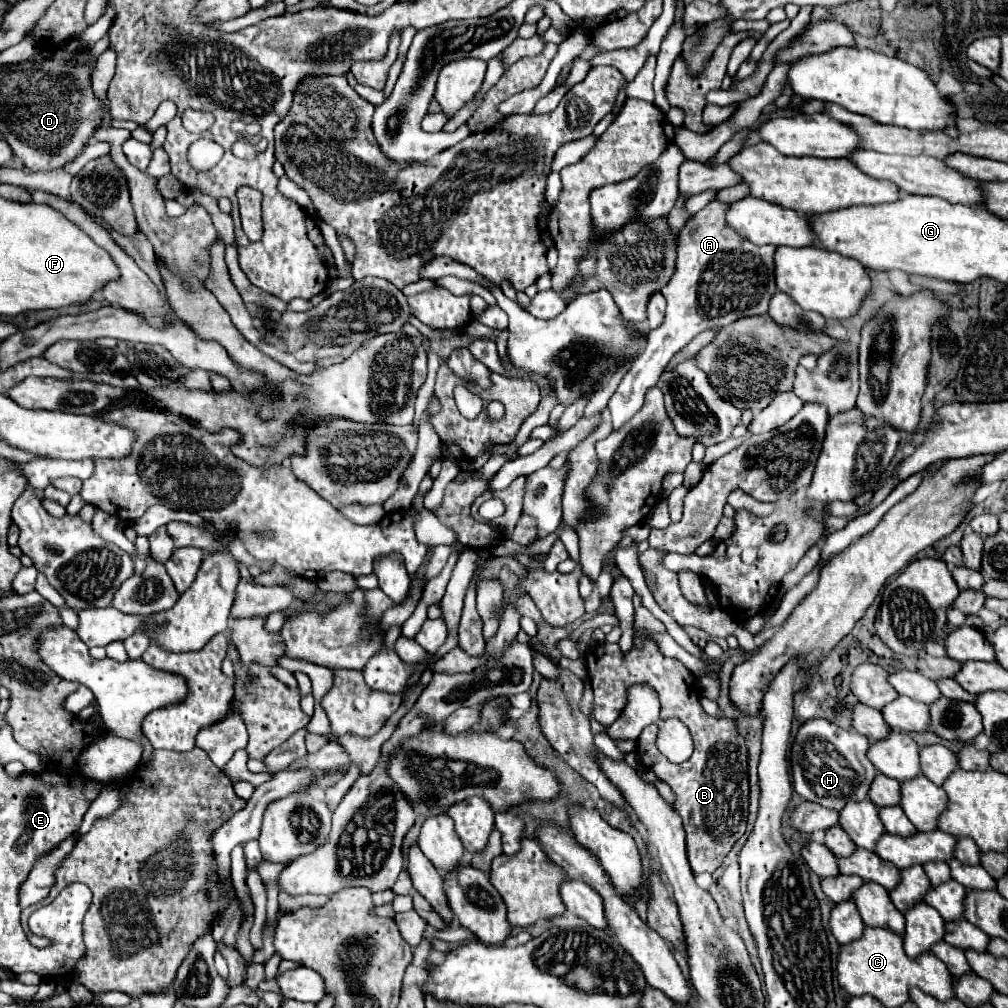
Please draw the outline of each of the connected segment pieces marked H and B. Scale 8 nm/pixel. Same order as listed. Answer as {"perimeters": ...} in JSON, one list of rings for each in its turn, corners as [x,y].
{"perimeters":[[[[824,719],[806,721],[798,729],[790,749],[794,791],[806,801],[820,803],[822,807],[830,807],[834,811],[840,811],[846,801],[868,799],[870,783],[878,775],[876,767],[870,763],[870,759],[866,759],[868,747],[870,741],[856,731],[846,731]]],[[[634,595],[634,629],[636,635],[642,637],[644,645],[632,647],[624,653],[617,643],[605,643],[592,647],[592,657],[586,657],[588,677],[594,689],[594,717],[600,725],[610,727],[614,719],[624,711],[628,701],[628,687],[634,683],[648,683],[660,697],[660,717],[680,719],[692,739],[694,739],[694,753],[684,763],[670,763],[656,747],[658,727],[650,725],[640,735],[640,749],[638,757],[644,767],[654,771],[664,783],[672,787],[676,793],[674,809],[682,817],[682,825],[686,831],[686,849],[688,861],[692,871],[698,873],[714,873],[732,845],[744,835],[746,831],[746,817],[748,817],[748,747],[746,739],[742,739],[738,731],[738,721],[716,721],[706,715],[700,705],[700,687],[698,679],[680,663],[678,659],[662,655],[656,641],[646,637],[644,633],[666,633],[662,621],[658,621],[644,605],[640,595]]]]}

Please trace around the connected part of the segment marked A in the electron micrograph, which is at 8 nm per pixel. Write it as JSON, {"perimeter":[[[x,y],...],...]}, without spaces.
{"perimeter":[[[710,201],[682,227],[676,247],[676,269],[666,287],[662,287],[662,295],[668,301],[666,317],[660,327],[648,331],[646,347],[634,359],[608,403],[614,429],[622,427],[642,407],[646,389],[656,385],[672,355],[686,347],[698,333],[730,325],[740,317],[768,313],[768,303],[776,293],[772,259],[776,247],[758,247],[742,239],[724,223],[724,211],[724,203]]]}

